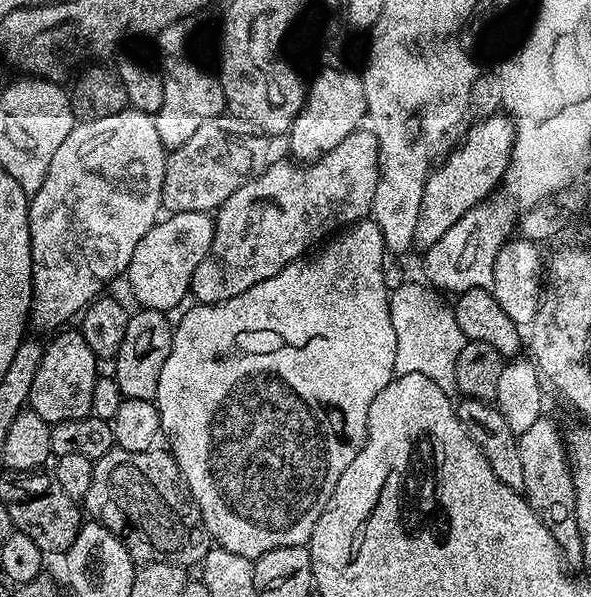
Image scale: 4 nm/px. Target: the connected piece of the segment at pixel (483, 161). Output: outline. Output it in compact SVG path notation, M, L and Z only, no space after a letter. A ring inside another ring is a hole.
M497 111L493 117L484 117L477 125L470 126L464 142L437 169L435 166L429 172L424 181L422 207L418 207L418 227L414 227L417 250L425 251L438 243L438 239L442 239L442 235L446 235L446 231L466 215L466 211L491 195L504 177L508 160L512 157L515 134L512 118Z

